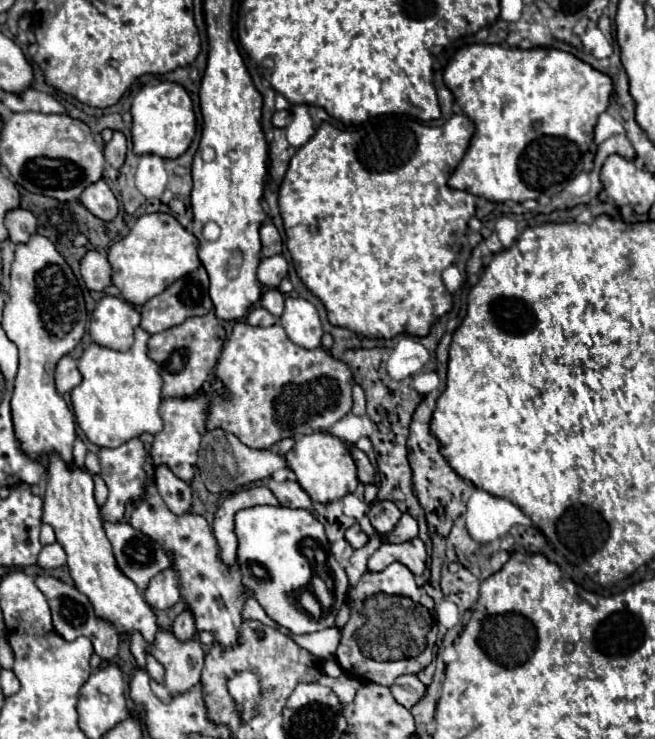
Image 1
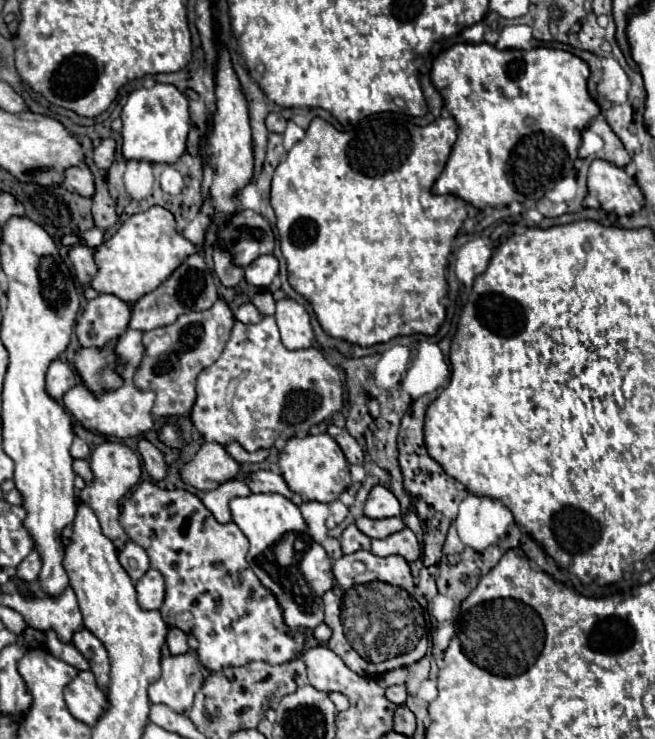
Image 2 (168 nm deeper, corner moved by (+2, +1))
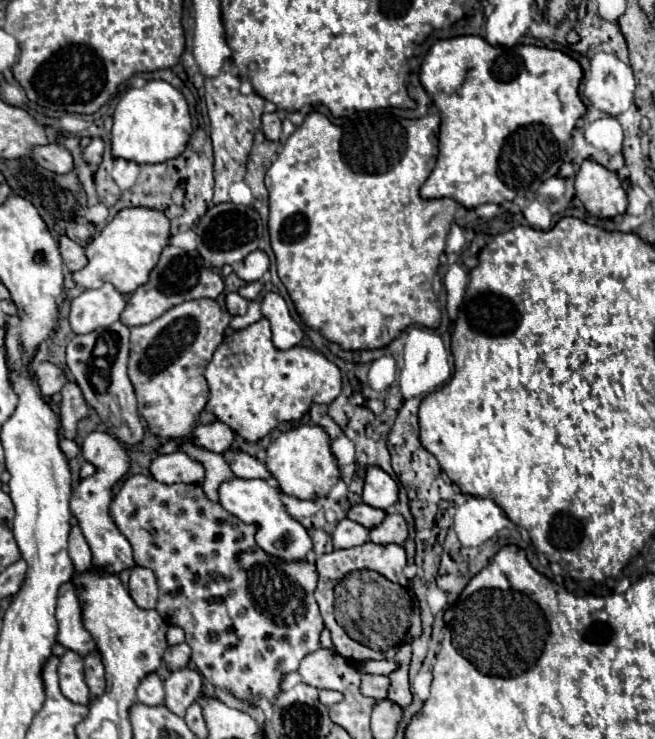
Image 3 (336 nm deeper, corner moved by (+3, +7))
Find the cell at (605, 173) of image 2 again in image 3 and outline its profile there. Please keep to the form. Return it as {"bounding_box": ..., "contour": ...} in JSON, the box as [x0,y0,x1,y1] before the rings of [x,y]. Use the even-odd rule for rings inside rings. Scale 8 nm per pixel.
{"bounding_box":[576,160,628,218],"contour":[[[584,160],[576,174],[576,196],[598,218],[614,218],[626,212],[628,190],[616,172],[594,160]]]}

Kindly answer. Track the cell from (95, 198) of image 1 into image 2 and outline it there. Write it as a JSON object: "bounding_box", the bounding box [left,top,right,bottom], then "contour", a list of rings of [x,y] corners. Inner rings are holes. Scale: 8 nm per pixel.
{"bounding_box":[63,164,95,198],"contour":[[[85,164],[79,166],[71,166],[65,170],[65,178],[63,178],[63,186],[71,192],[83,194],[87,198],[93,196],[95,192],[95,184],[93,184],[93,176],[89,172],[89,168]]]}

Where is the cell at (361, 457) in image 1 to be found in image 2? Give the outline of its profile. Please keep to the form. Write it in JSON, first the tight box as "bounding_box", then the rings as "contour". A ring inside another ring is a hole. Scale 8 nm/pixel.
{"bounding_box":[327,424,363,464],"contour":[[[329,424],[327,426],[327,434],[341,446],[345,458],[351,464],[363,464],[363,450],[361,450],[361,446],[357,444],[357,440],[345,428],[339,428],[339,426]]]}

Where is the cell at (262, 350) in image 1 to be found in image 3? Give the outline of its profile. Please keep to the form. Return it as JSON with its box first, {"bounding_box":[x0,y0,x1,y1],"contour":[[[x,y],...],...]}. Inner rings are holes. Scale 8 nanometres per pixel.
{"bounding_box":[204,318,340,442],"contour":[[[266,318],[226,334],[206,366],[204,378],[210,390],[204,410],[228,424],[246,442],[262,440],[280,422],[300,420],[312,404],[330,404],[340,394],[340,368],[306,346],[278,350],[272,344]]]}

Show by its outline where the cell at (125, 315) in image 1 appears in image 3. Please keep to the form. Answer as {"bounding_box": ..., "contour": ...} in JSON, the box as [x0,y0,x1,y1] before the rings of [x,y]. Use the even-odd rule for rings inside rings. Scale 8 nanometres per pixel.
{"bounding_box":[70,282,126,334],"contour":[[[106,282],[98,290],[84,290],[70,306],[70,326],[76,334],[88,334],[96,328],[110,326],[120,320],[122,308],[126,308],[124,296]]]}

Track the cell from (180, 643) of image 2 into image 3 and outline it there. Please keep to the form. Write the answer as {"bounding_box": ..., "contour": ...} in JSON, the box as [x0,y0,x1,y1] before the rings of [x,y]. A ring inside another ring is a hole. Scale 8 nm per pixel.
{"bounding_box":[164,642,190,670],"contour":[[[186,642],[176,644],[176,646],[168,646],[164,652],[164,662],[168,664],[170,670],[178,670],[188,666],[190,662],[190,646]]]}

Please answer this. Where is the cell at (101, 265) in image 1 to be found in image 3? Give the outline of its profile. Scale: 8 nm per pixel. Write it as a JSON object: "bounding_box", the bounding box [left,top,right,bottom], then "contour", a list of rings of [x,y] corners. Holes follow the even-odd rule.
{"bounding_box":[60,236,88,272],"contour":[[[68,236],[60,238],[60,254],[62,254],[64,264],[66,264],[66,268],[70,272],[78,272],[78,270],[82,270],[88,264],[84,246],[78,244],[78,242],[74,242],[74,240],[70,240]]]}

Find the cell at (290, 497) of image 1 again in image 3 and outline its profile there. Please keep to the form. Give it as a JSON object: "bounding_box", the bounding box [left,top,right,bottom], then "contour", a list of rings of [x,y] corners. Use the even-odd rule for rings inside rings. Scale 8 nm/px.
{"bounding_box":[224,450,272,480],"contour":[[[228,450],[228,452],[224,452],[224,458],[230,464],[236,478],[268,480],[272,476],[264,462],[260,462],[258,458],[252,458],[250,454],[244,454],[240,450]]]}

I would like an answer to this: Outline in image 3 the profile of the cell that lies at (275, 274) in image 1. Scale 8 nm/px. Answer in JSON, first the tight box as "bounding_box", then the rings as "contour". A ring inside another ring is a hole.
{"bounding_box":[234,250,270,282],"contour":[[[254,250],[246,256],[246,260],[242,264],[234,266],[234,272],[238,274],[238,278],[242,278],[246,282],[256,282],[262,278],[262,274],[268,270],[268,266],[270,266],[270,258],[266,256],[266,252]]]}

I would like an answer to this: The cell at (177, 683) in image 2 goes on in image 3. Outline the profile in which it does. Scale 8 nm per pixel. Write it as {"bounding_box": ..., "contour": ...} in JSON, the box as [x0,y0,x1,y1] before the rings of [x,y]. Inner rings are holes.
{"bounding_box":[164,666,202,716],"contour":[[[186,666],[170,672],[164,680],[166,690],[166,708],[176,716],[184,716],[188,706],[202,694],[202,676],[198,670]]]}

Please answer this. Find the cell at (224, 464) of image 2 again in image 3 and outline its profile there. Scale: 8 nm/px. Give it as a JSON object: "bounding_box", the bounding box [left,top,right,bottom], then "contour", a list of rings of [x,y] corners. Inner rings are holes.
{"bounding_box":[150,452,204,484],"contour":[[[172,452],[158,456],[150,464],[150,472],[158,482],[174,484],[174,482],[188,482],[188,484],[202,484],[204,482],[204,466],[188,456],[186,452]]]}

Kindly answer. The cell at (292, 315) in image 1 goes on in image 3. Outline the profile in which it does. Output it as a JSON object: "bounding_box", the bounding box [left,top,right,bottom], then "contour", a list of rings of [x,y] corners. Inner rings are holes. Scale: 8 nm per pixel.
{"bounding_box":[262,292,304,350],"contour":[[[276,292],[264,294],[262,314],[264,314],[264,318],[270,320],[272,342],[276,348],[288,350],[288,348],[300,344],[300,340],[304,338],[304,332],[302,332],[300,324],[292,318],[290,308],[280,294],[276,294]]]}

